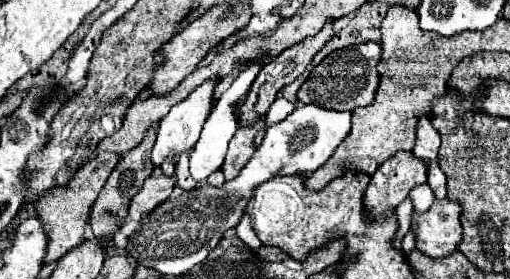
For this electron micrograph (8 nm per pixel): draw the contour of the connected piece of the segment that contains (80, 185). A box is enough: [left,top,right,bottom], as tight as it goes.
[35,153,121,263]

